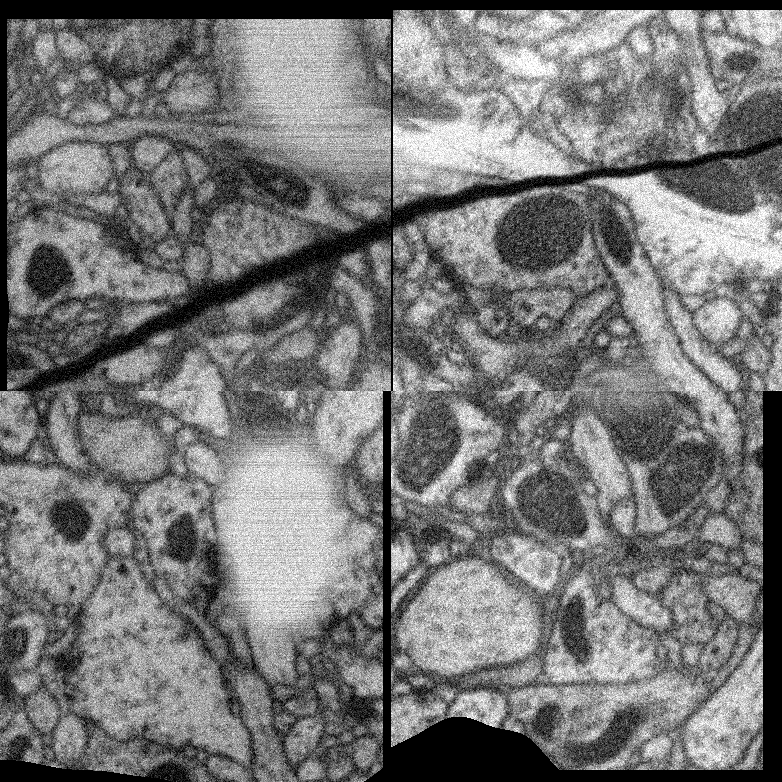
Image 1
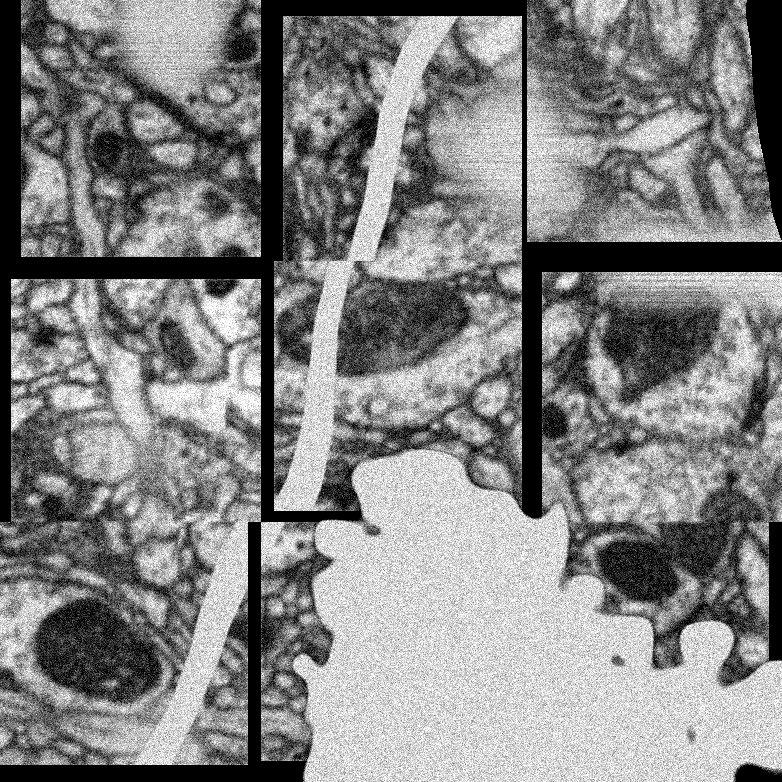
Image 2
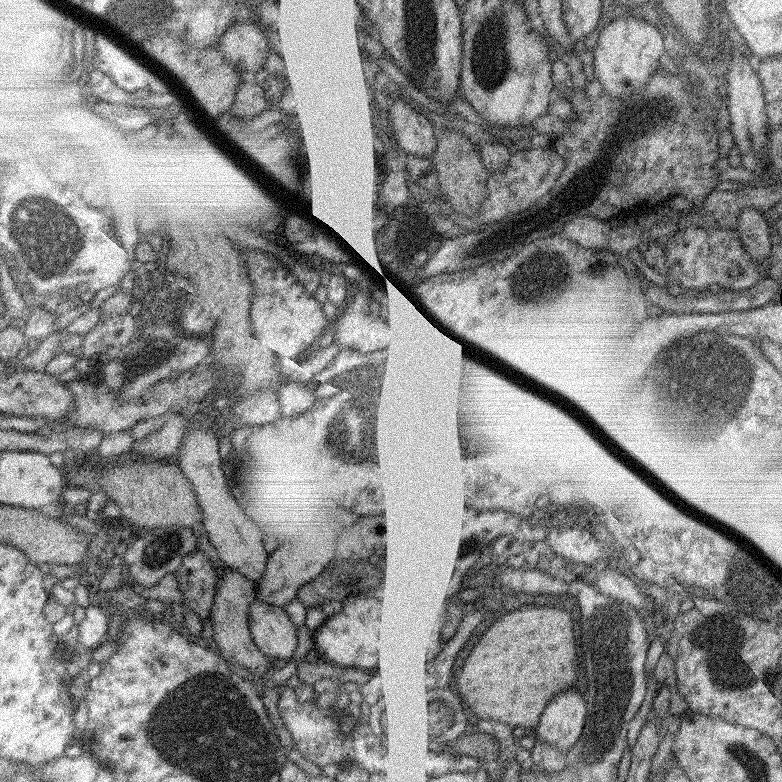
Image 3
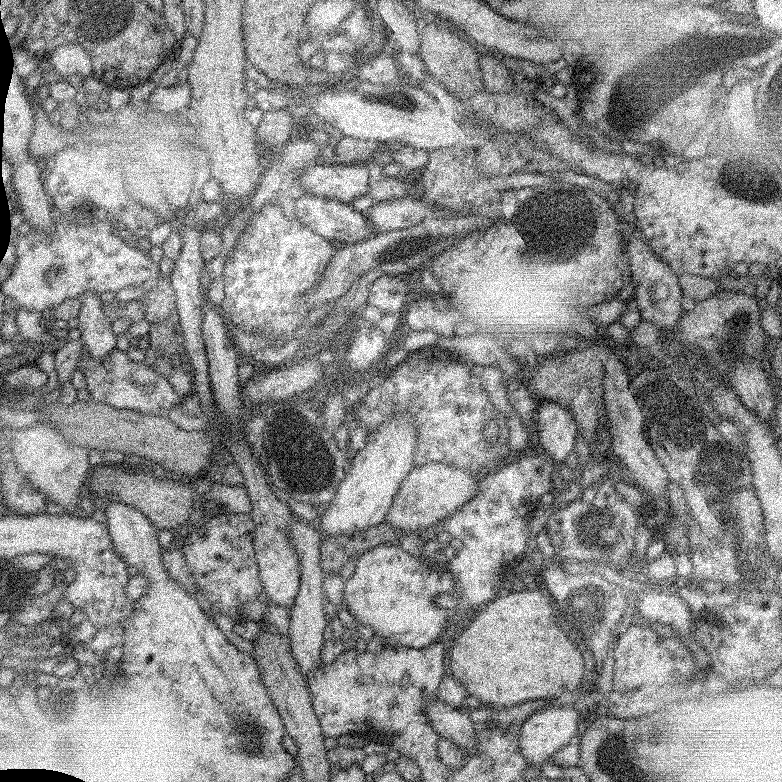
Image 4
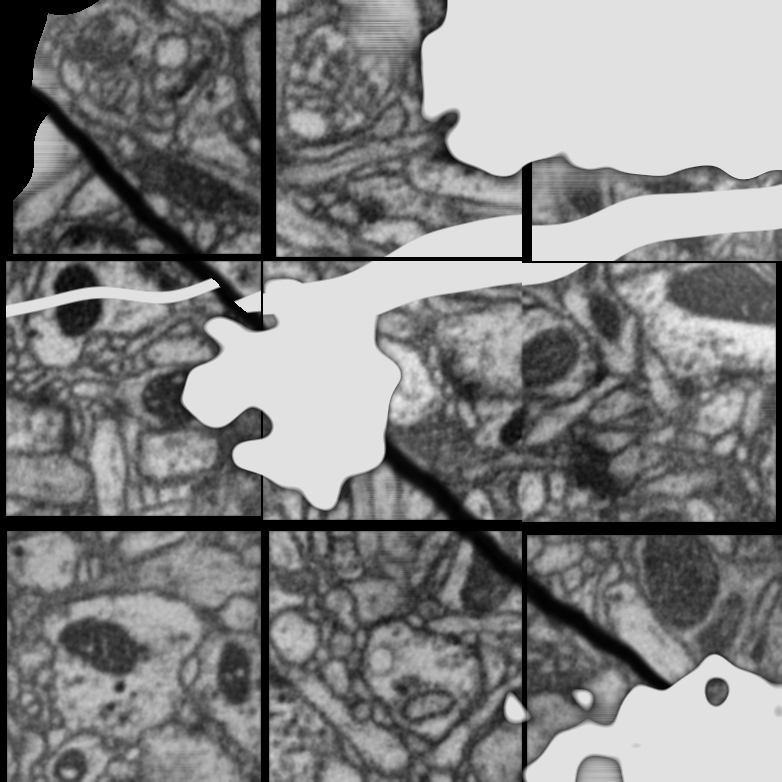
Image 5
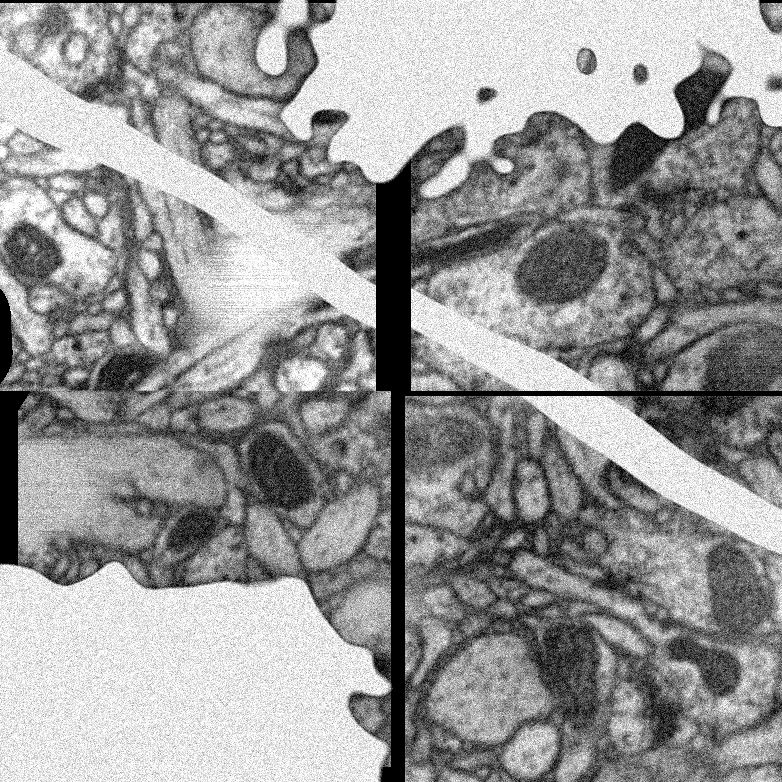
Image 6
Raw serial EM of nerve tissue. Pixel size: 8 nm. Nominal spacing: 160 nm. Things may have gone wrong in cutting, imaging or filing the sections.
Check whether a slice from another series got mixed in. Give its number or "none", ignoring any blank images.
none

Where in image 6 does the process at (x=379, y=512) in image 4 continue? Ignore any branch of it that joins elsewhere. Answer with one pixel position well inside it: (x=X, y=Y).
(x=340, y=534)

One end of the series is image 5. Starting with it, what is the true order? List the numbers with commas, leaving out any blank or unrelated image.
5, 1, 4, 6, 3, 2

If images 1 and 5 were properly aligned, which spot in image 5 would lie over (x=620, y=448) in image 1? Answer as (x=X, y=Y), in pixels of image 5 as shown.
(x=655, y=600)

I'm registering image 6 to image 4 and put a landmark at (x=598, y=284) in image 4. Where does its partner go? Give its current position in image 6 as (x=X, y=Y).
(x=615, y=318)

